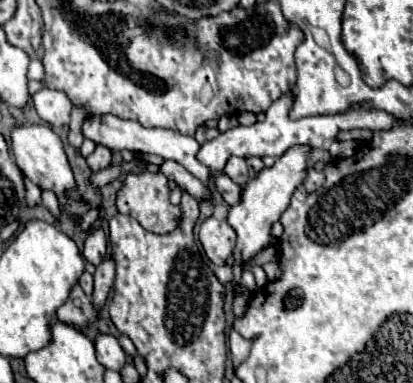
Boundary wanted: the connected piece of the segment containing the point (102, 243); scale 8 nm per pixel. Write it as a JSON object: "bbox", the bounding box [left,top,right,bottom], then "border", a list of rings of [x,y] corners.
{"bbox":[82,229,108,265],"border":[[[102,229],[90,231],[84,241],[84,251],[82,251],[86,261],[92,265],[100,265],[100,261],[106,259],[106,245],[108,245],[108,241],[106,241],[106,235]]]}

